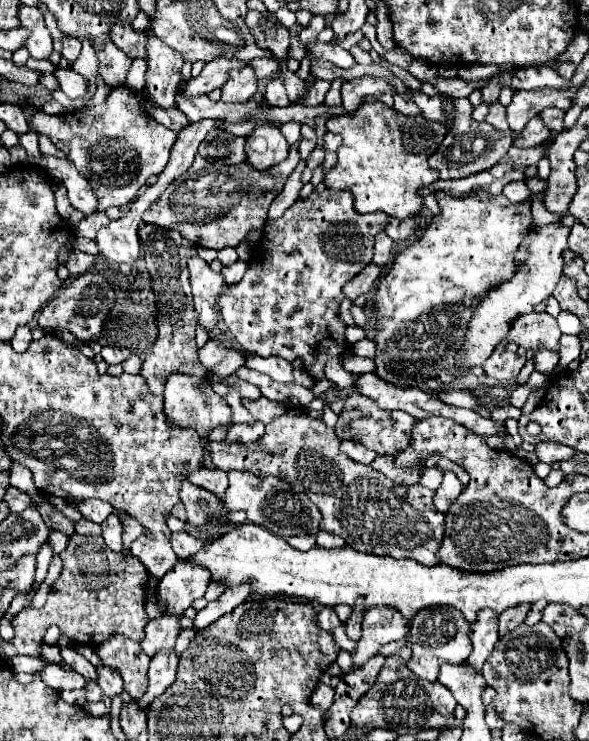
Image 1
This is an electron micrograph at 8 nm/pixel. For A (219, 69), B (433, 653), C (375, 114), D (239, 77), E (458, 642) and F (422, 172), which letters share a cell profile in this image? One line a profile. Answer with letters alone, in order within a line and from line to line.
A
B E
C F
D

